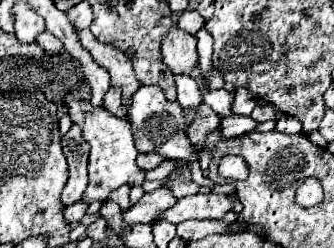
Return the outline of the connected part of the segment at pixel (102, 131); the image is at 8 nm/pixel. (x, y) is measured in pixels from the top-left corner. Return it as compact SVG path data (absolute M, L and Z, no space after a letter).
M68 94L64 98L64 108L66 108L66 114L70 116L72 124L82 126L82 136L90 144L90 156L88 156L90 182L88 182L88 188L86 188L82 200L86 204L104 202L108 198L108 194L112 190L120 188L122 184L142 186L144 172L136 166L138 150L134 148L130 122L126 122L126 118L120 118L120 116L114 116L114 114L106 112L104 108L94 108L88 100L74 98L72 94Z

